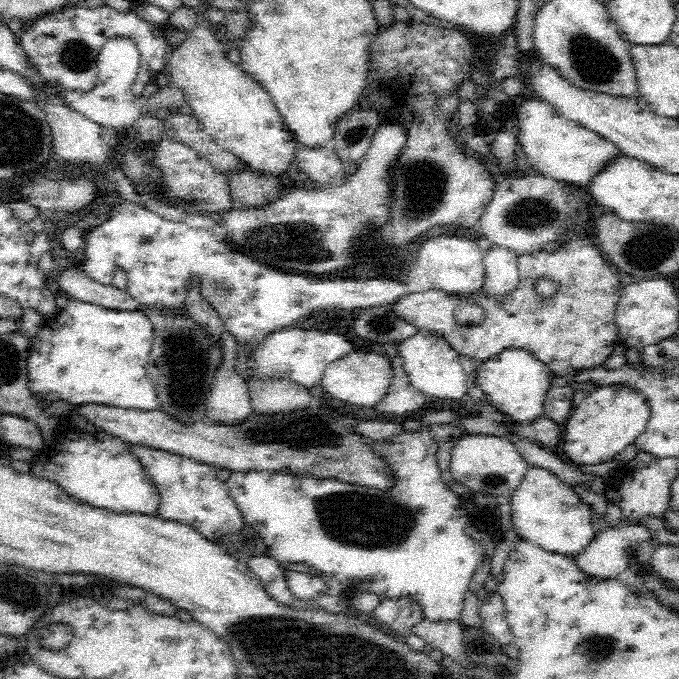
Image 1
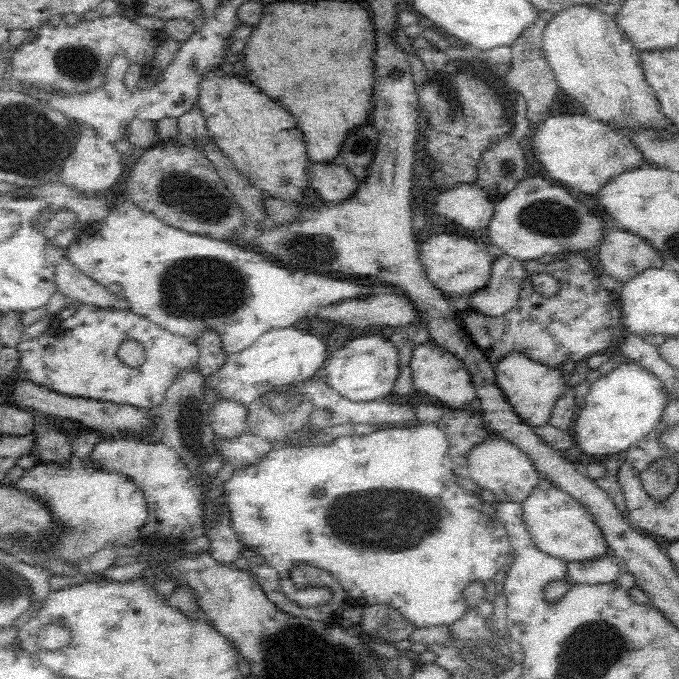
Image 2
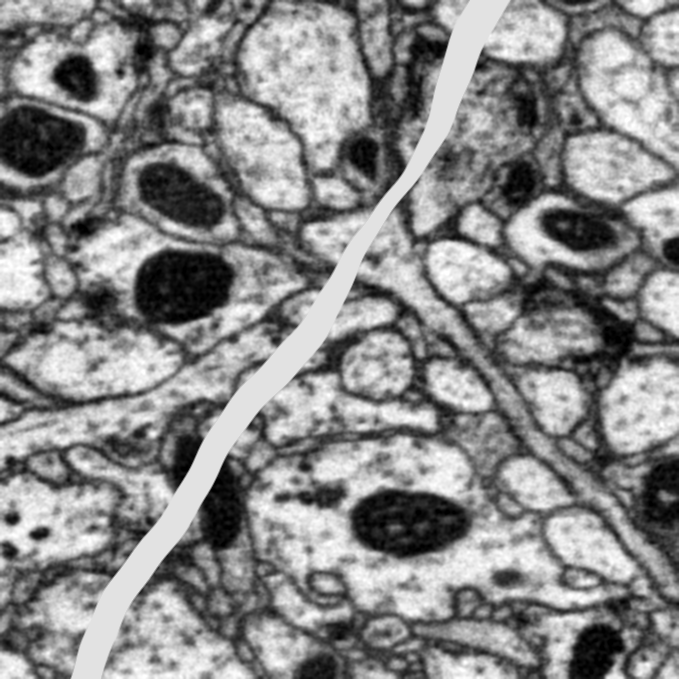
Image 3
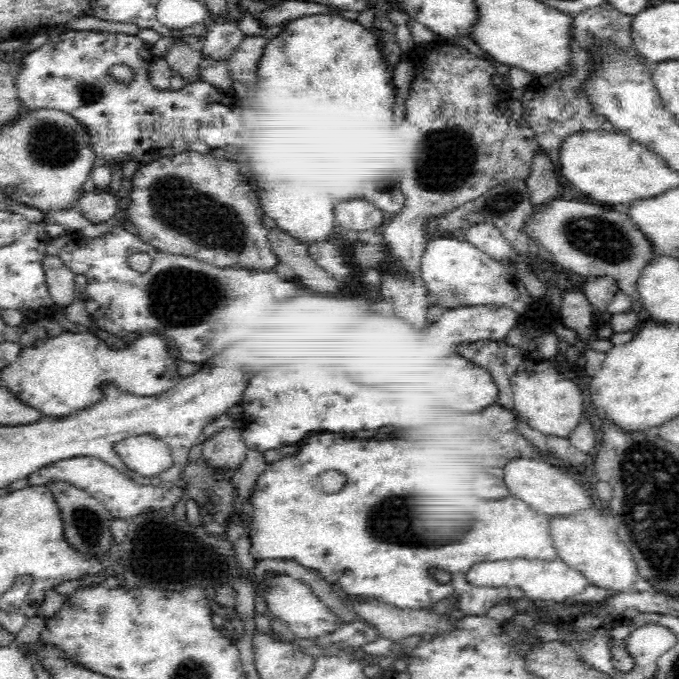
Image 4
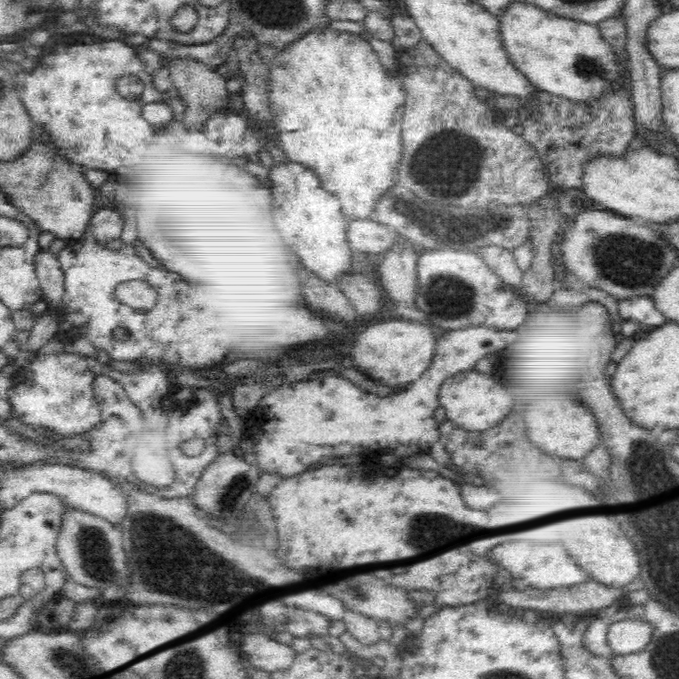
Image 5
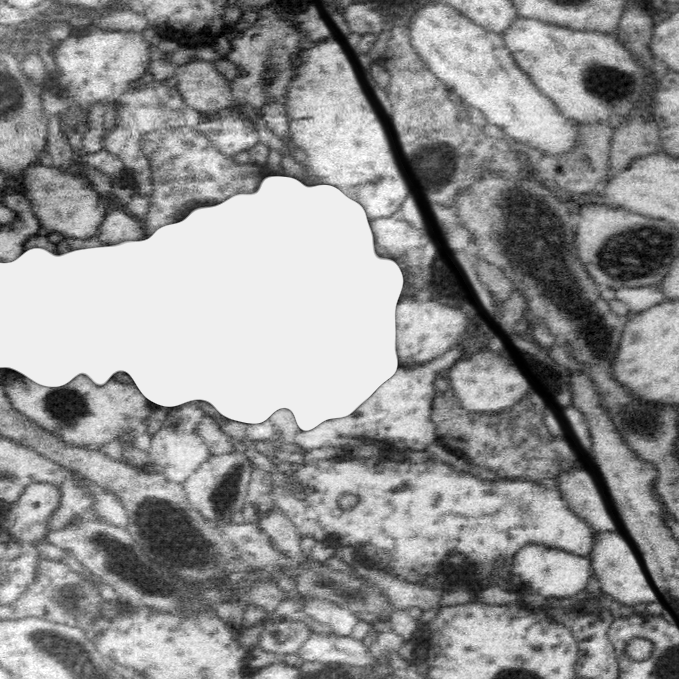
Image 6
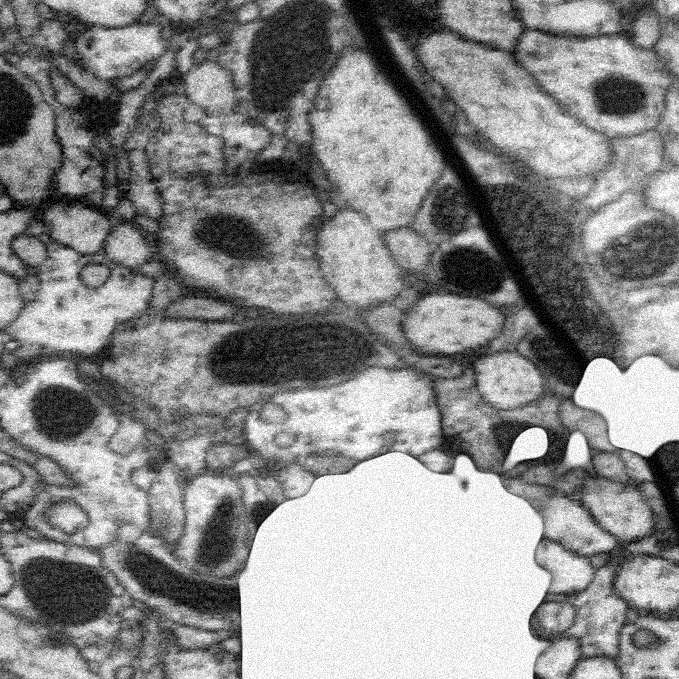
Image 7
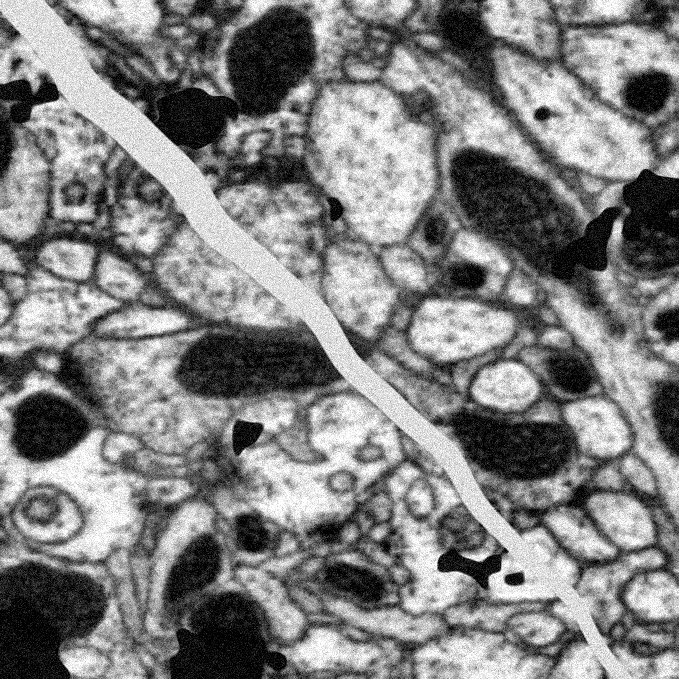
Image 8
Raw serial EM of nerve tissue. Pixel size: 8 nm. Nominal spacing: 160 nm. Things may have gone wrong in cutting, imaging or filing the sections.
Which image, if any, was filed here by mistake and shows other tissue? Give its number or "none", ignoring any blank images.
none

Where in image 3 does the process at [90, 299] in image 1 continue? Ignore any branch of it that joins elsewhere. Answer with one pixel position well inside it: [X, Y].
[61, 276]

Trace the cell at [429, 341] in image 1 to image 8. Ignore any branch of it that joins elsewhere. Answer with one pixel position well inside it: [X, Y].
[506, 386]

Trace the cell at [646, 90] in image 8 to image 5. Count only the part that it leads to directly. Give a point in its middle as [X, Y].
[566, 59]

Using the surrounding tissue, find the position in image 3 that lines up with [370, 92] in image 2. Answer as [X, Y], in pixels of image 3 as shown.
[358, 85]

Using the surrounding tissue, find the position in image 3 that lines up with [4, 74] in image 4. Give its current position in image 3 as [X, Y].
[0, 72]

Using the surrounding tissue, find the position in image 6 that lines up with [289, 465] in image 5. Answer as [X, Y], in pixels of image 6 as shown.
[287, 447]

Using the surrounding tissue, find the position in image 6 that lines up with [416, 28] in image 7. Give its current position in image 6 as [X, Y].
[428, 22]

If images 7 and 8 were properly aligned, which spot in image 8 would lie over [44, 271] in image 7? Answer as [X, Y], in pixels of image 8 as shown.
[27, 285]

